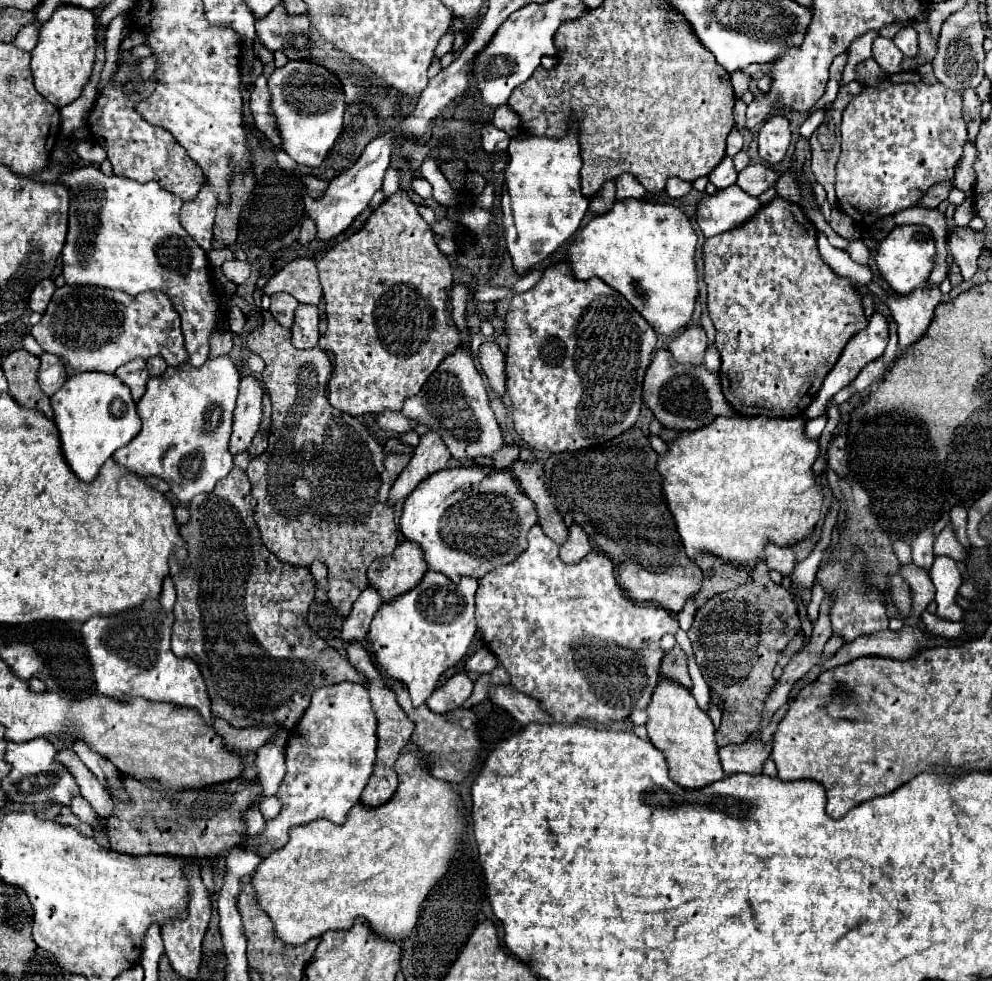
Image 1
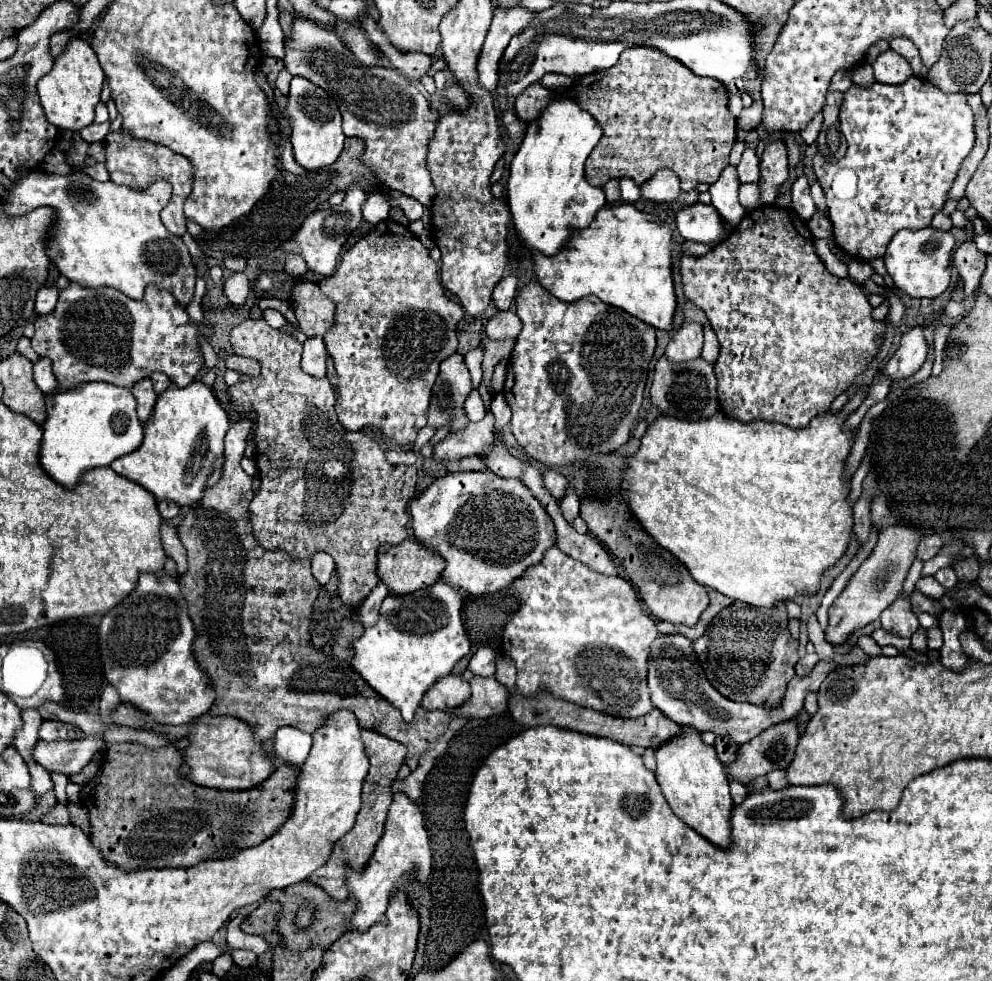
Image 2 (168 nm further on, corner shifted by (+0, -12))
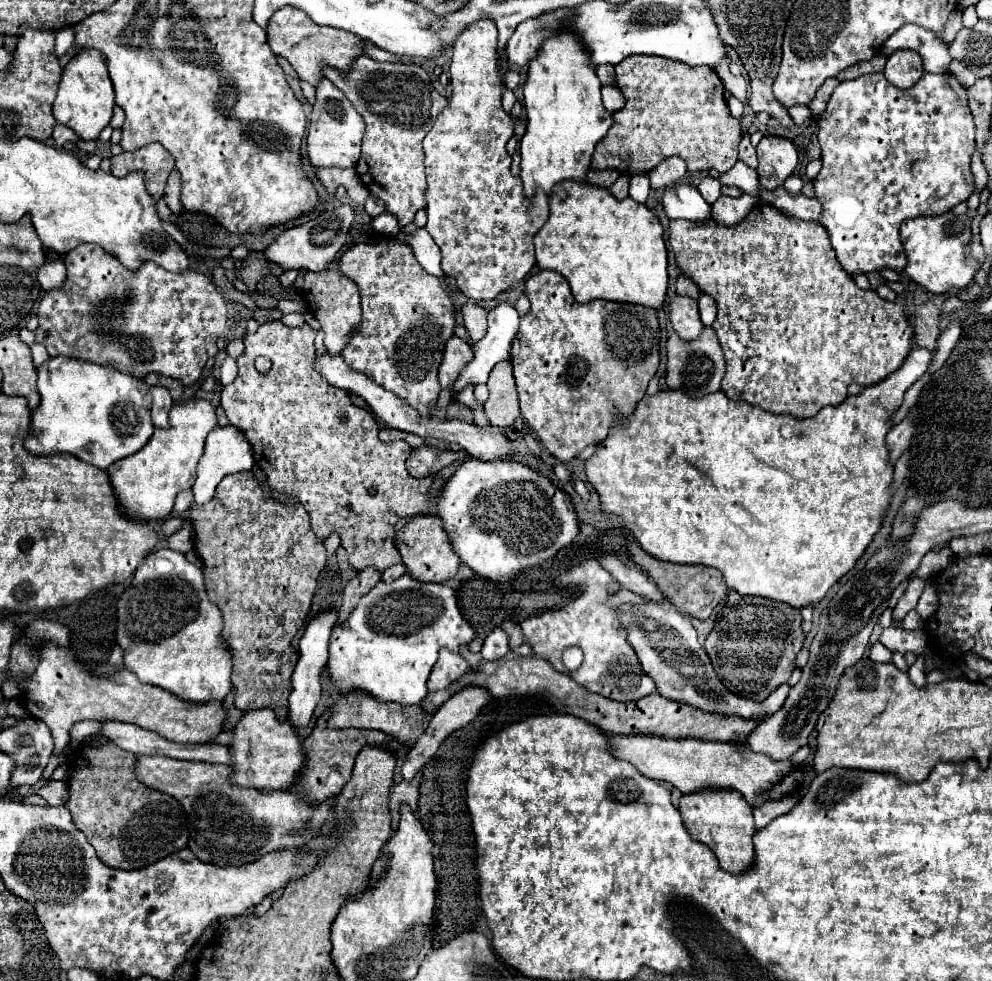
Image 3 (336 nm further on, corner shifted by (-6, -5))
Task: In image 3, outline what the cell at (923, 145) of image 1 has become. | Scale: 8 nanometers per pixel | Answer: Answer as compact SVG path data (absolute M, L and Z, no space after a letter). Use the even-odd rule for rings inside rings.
M883 72L879 74L867 74L867 76L859 76L855 80L847 80L847 82L839 82L839 86L833 90L827 110L817 118L817 140L821 146L821 160L823 160L823 168L817 174L817 178L813 180L815 186L815 200L821 202L821 218L819 222L827 228L831 244L837 252L837 260L841 262L843 270L847 270L849 274L869 274L869 272L879 272L879 270L897 270L903 272L905 264L907 264L907 256L905 256L905 248L901 246L899 240L899 226L905 218L915 218L915 216L935 216L935 214L943 214L947 210L951 210L953 206L965 202L973 190L975 190L975 182L973 182L973 174L971 174L971 154L975 150L975 122L967 104L967 90L957 82L957 78L953 74L931 74L931 72L923 72L923 76L919 78L919 82L907 90L901 90L893 84L889 84L883 76Z

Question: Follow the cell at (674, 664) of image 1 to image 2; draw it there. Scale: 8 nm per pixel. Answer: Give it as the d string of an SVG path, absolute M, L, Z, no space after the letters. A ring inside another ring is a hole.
M679 633L675 635L659 635L655 639L655 643L651 645L651 661L649 661L649 691L651 691L651 701L653 705L663 711L671 721L679 723L679 725L693 725L699 731L713 731L715 735L725 735L731 737L737 745L747 743L749 739L757 737L761 731L769 729L775 723L787 721L791 717L795 717L801 709L803 709L803 699L807 691L815 691L819 689L819 685L823 683L823 679L837 667L843 665L855 665L855 663L867 663L871 659L871 655L867 655L861 647L853 647L849 653L839 655L839 659L831 659L831 661L819 661L813 671L807 677L793 677L787 685L787 693L783 697L783 705L781 709L775 711L765 711L763 707L751 705L751 703L735 703L729 701L727 697L723 697L721 693L717 693L713 689L713 685L707 681L697 655L691 647L691 641Z

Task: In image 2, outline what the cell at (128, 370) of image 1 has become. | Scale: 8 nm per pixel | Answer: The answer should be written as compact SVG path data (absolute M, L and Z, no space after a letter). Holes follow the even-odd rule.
M141 379L139 383L135 383L131 387L131 393L135 395L135 401L137 401L137 415L139 415L141 423L145 423L151 415L155 401L157 401L157 393L153 391L151 379Z

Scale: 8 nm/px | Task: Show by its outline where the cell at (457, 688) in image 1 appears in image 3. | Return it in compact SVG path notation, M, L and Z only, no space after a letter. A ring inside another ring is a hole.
M441 648L439 652L439 660L433 666L433 672L429 676L427 688L429 690L443 690L449 688L455 680L459 680L463 674L467 674L471 670L471 666L467 664L467 660L457 654L457 652L449 652L447 648Z

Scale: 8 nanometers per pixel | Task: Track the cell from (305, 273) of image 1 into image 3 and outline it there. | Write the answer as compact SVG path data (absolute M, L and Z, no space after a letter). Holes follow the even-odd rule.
M339 258L334 259L321 272L305 272L303 276L303 300L313 312L313 316L321 322L321 330L325 332L325 346L335 356L341 354L351 336L361 328L361 298L359 288L347 276L339 272Z

